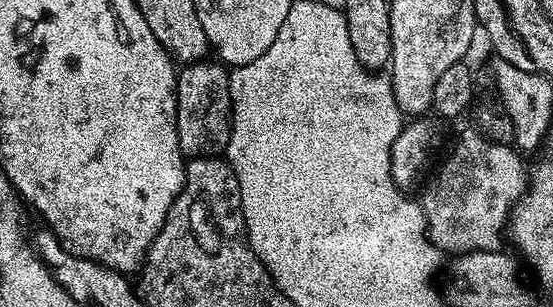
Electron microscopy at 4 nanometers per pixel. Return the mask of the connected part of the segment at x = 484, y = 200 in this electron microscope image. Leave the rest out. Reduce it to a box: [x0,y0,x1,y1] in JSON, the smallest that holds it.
[422,129,530,255]

